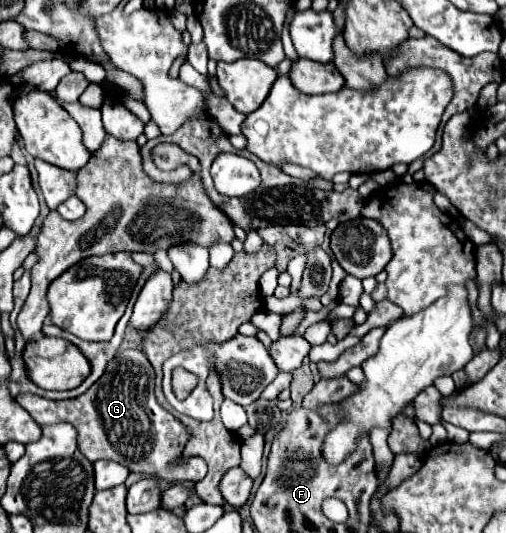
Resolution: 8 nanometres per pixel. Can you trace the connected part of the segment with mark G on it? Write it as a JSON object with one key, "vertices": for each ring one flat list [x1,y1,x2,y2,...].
{"vertices":[[140,350,118,352,108,364,100,382,78,398,48,400,36,394,18,394,16,402,40,424,70,422,78,430,80,452,90,460,112,460,124,464,130,472,156,476,164,480,198,482,206,474,202,458,182,460,188,432,180,420,168,414,154,396,154,370]]}

